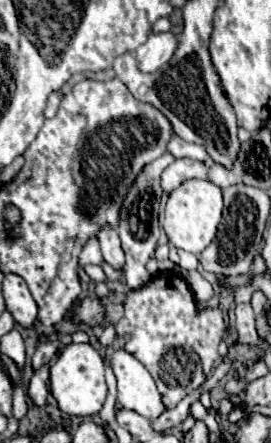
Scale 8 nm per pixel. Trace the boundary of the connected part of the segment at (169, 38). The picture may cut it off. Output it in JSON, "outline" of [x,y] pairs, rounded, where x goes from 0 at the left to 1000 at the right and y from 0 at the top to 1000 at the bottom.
{"outline":[[[554,74],[539,97],[502,111],[509,147],[531,165],[568,165],[598,147],[613,147],[657,106],[657,88],[642,74]]]}

